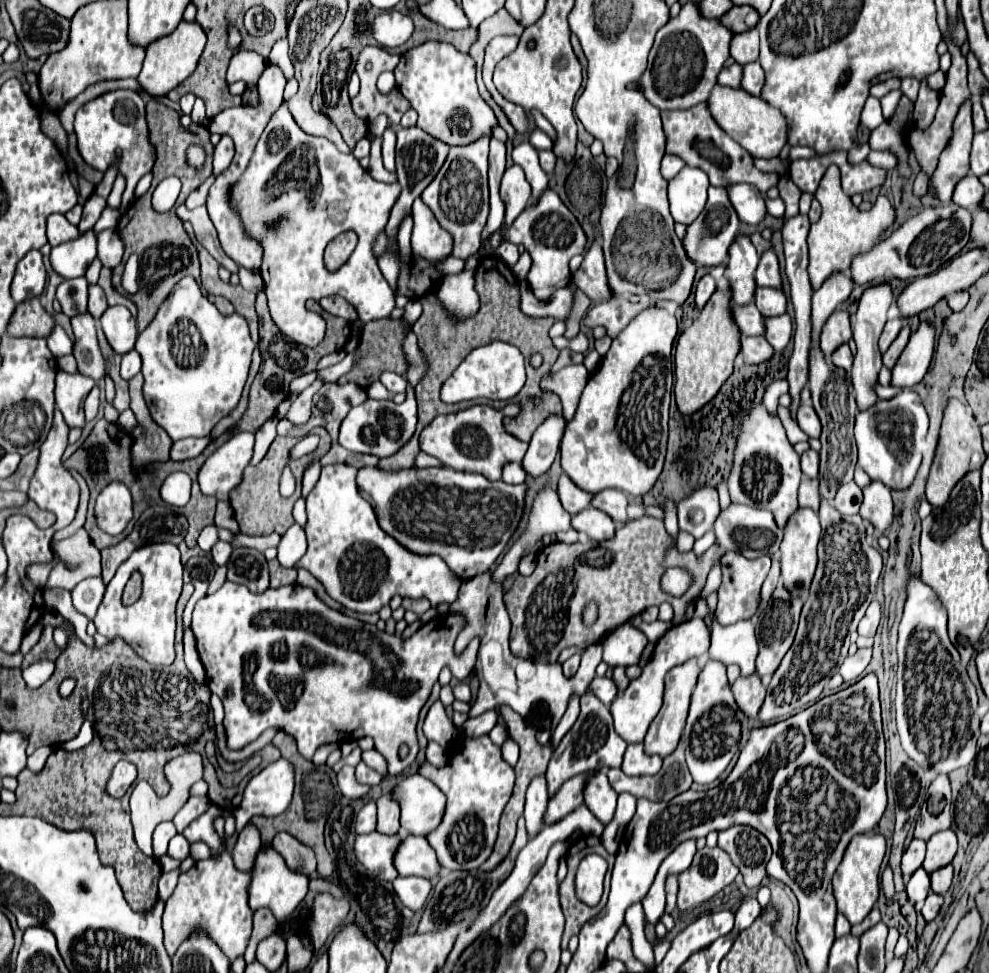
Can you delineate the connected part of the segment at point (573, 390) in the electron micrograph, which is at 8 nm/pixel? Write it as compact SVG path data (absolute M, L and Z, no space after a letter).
M568 365L562 371L558 371L554 377L544 375L540 385L560 395L562 405L564 405L564 417L566 421L572 421L582 389L586 387L586 381L588 381L588 371L584 365Z

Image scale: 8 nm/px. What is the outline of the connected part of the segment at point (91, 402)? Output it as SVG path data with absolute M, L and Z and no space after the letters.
M94 387L94 391L86 397L86 401L84 401L84 411L86 411L86 421L92 421L94 417L96 417L96 413L98 413L98 395L100 395L100 391L98 391L98 387Z

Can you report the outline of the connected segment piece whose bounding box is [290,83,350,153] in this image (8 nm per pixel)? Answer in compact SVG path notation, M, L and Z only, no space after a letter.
M300 83L298 93L290 99L290 113L294 115L300 129L306 129L306 133L316 135L316 137L326 137L340 151L350 153L350 147L344 143L344 139L342 139L340 131L336 129L336 125L326 115L314 111L314 107L312 107L314 91L316 91L316 83Z

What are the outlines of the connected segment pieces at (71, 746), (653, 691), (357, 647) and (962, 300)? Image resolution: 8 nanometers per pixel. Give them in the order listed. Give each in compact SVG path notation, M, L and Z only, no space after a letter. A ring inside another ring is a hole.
M86 720L82 725L79 734L74 739L62 743L60 748L65 749L69 752L83 748L92 741L95 733L94 723Z
M636 617L630 623L634 623L640 631L644 631L644 635L652 643L656 643L656 641L658 643L654 647L654 653L652 653L648 665L642 669L642 675L638 679L630 681L630 685L626 687L626 691L622 691L614 699L614 703L610 705L610 713L614 717L616 733L624 741L628 741L628 743L642 743L644 737L646 737L646 729L650 727L652 719L658 715L658 711L662 707L662 701L664 701L664 677L666 677L666 673L672 667L686 663L688 659L704 655L708 651L708 645L710 645L710 631L708 631L708 625L704 623L704 619L690 619L690 621L684 621L680 625L672 625L670 621L644 623L642 617Z
M226 581L216 593L200 599L192 615L192 631L206 669L206 683L224 703L224 727L230 749L242 749L258 739L262 731L276 727L296 739L302 757L312 759L314 751L324 743L358 741L370 735L376 751L386 757L390 775L400 775L418 755L418 713L428 701L440 671L450 667L452 677L464 681L475 667L479 638L474 638L462 655L454 655L452 651L462 627L466 627L462 617L456 613L446 613L428 621L410 639L400 641L396 635L386 635L374 625L366 625L336 609L330 609L310 587L302 587L298 583L268 589L260 595L250 593L244 585ZM400 745L410 747L406 759L398 757Z
M958 291L958 293L952 293L948 297L948 305L952 307L952 311L962 311L966 307L968 299L970 299L970 293L968 291Z

